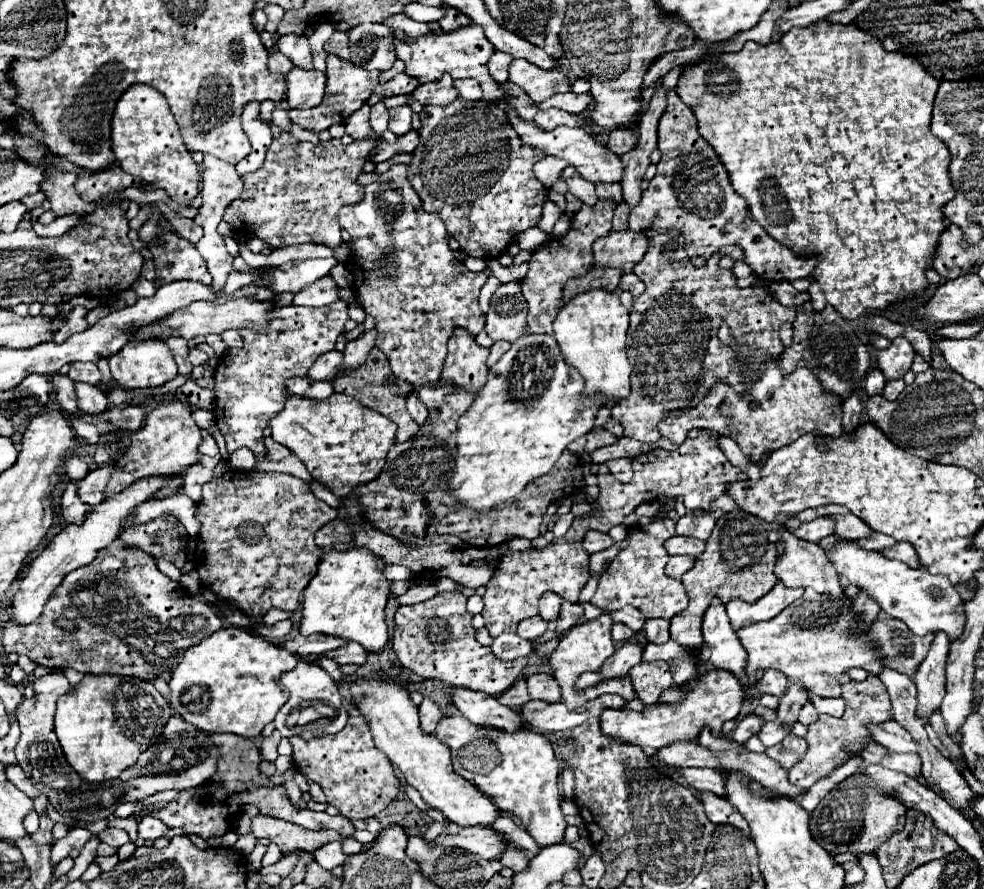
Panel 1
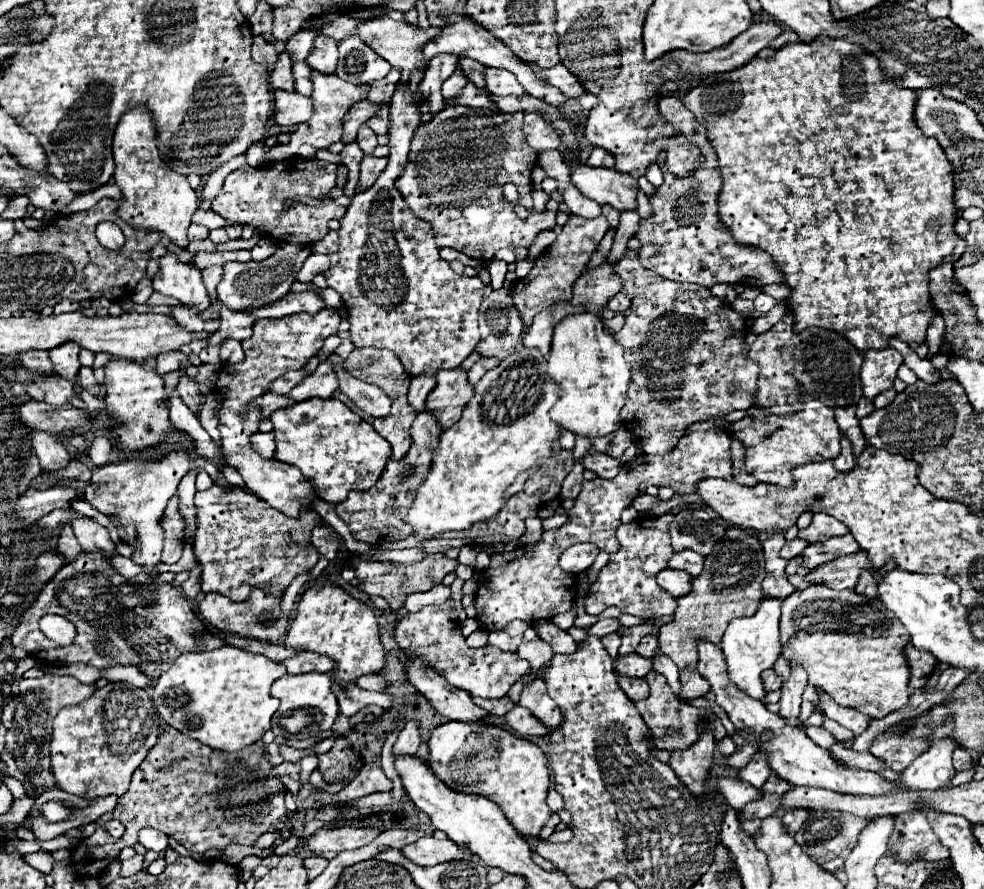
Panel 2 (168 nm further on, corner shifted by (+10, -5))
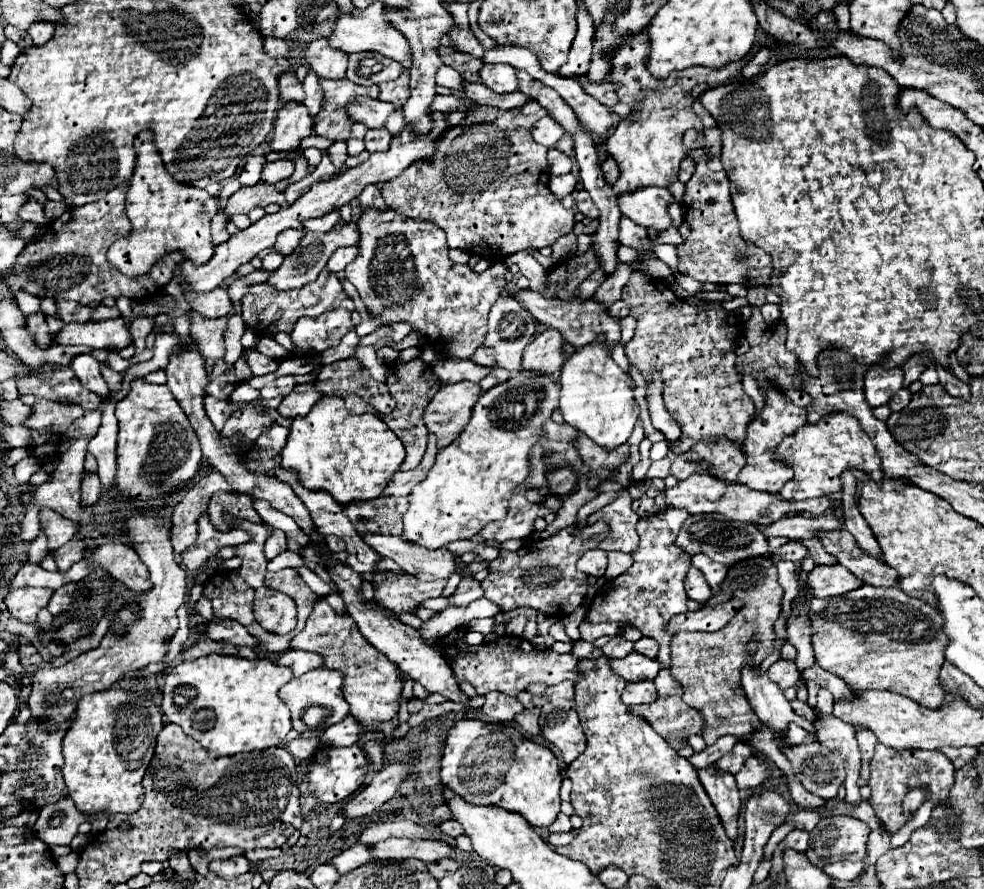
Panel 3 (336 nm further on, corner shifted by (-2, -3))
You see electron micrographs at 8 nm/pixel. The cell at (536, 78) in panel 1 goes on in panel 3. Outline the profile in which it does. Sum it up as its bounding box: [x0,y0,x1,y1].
[479,63,519,93]

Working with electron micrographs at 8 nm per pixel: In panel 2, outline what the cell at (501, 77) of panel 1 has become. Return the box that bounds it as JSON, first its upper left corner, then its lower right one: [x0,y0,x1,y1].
[459,57,485,89]

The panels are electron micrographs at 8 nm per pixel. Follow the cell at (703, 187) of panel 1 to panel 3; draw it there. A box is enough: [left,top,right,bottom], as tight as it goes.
[677,103,773,287]

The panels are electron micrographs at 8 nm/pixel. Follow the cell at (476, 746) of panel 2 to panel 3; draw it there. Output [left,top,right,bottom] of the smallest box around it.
[441,719,559,829]

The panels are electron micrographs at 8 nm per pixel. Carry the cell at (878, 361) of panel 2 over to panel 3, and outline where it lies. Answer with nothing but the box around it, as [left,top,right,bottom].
[865,363,903,407]

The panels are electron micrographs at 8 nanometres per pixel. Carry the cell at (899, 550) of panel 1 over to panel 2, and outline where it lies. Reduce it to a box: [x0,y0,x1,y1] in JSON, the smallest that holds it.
[805,551,871,591]

